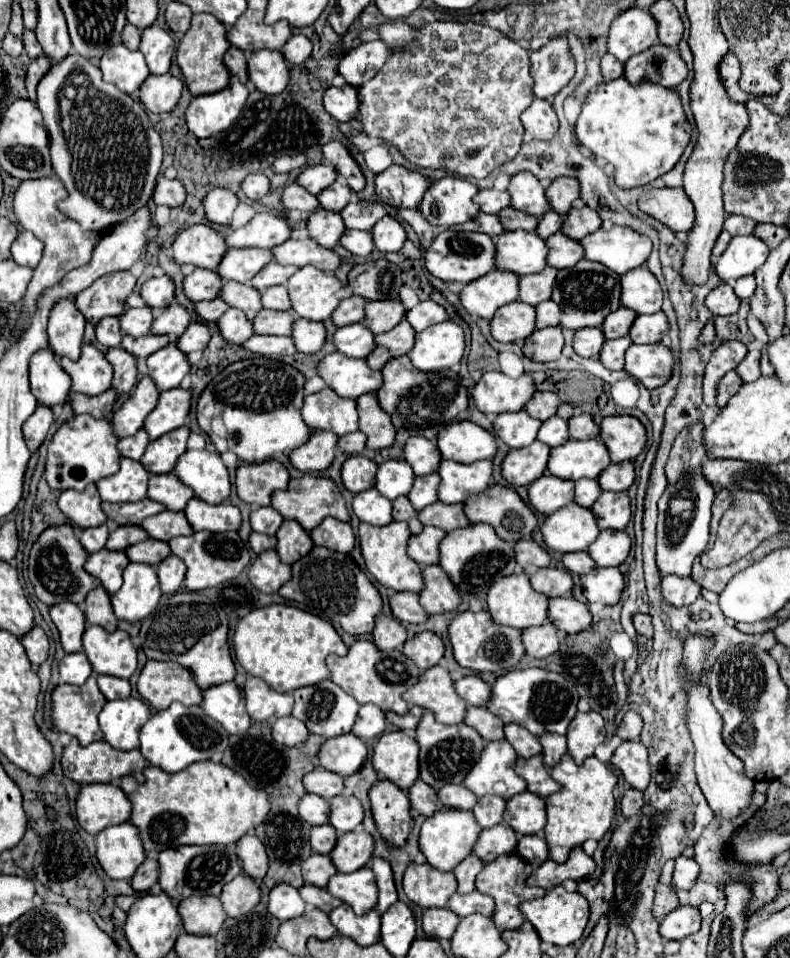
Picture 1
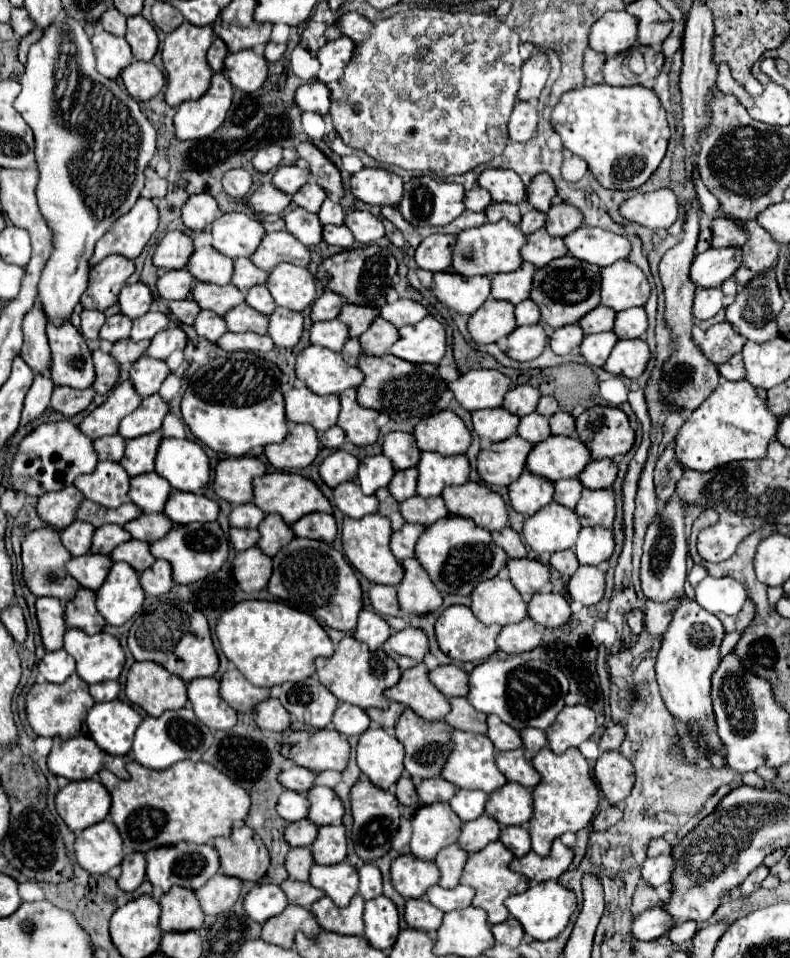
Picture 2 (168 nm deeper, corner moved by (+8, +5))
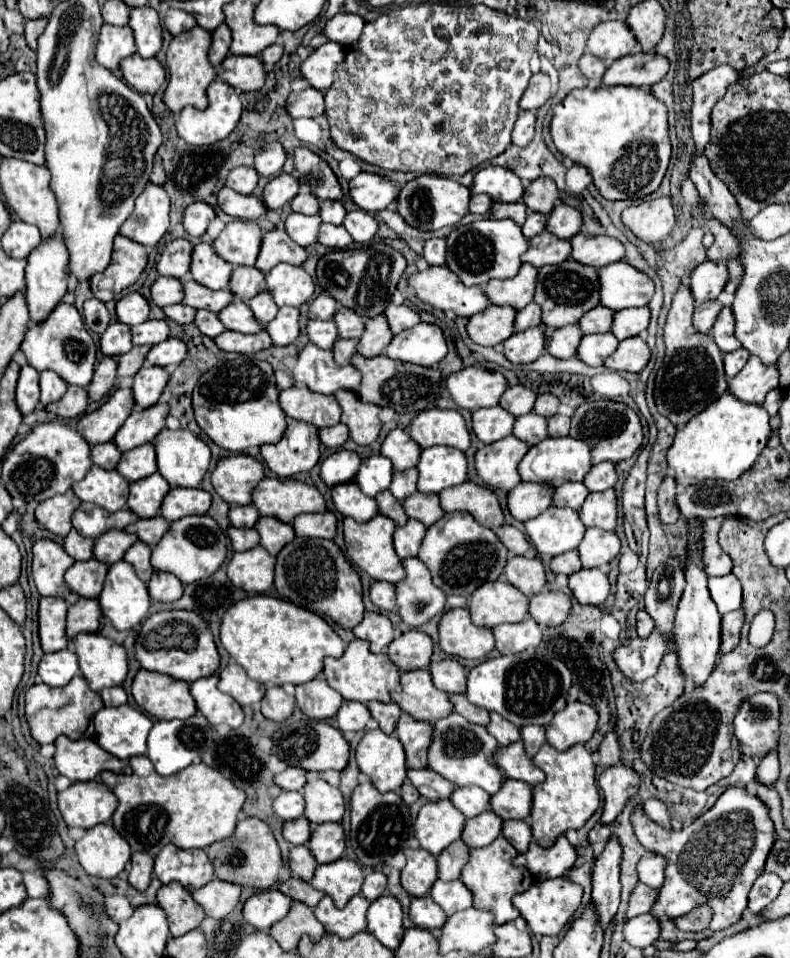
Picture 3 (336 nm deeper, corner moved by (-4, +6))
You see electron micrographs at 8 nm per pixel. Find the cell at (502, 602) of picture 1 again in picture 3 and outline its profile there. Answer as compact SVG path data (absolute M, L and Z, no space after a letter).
M497 579L475 589L469 601L469 611L475 625L497 627L503 623L519 623L527 615L529 597L523 597L513 585Z

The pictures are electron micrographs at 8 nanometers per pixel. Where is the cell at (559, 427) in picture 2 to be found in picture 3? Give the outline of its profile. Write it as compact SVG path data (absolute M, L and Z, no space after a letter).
M553 415L547 419L549 421L549 435L551 437L563 437L569 435L569 427L571 427L571 419L565 415Z

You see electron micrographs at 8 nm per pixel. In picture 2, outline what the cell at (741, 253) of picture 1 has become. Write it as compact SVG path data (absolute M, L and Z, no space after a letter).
M739 248L705 250L689 270L689 278L697 288L717 288L739 268Z

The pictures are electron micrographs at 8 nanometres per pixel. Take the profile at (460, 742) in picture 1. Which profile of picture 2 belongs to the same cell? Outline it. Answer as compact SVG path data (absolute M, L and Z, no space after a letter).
M403 710L401 718L395 724L395 736L405 746L405 760L403 766L411 774L413 782L421 782L425 778L433 778L441 774L443 762L447 760L447 754L451 752L451 740L449 740L451 726L445 722L423 722L413 710Z

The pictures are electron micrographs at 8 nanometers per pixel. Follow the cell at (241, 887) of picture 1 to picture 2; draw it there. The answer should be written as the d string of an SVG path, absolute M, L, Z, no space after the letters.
M215 874L203 888L195 890L195 896L201 904L201 910L205 914L223 914L227 912L239 898L241 894L241 880L225 876L225 874Z

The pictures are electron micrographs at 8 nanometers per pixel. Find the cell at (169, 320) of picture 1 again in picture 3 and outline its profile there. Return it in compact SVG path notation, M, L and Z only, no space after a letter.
M147 319L141 325L131 327L133 345L155 345L169 337L169 325L163 319Z

